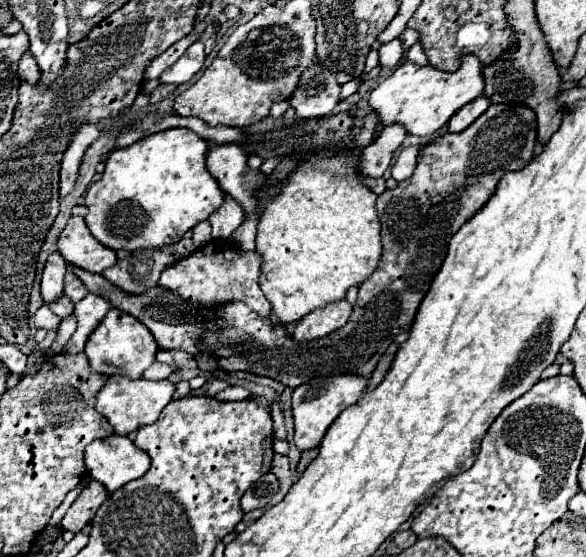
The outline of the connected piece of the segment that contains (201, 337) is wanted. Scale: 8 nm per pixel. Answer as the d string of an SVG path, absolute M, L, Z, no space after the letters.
M493 104L467 130L443 134L425 144L419 150L413 176L377 198L383 254L377 272L361 282L349 322L341 330L313 342L293 340L287 326L261 318L243 302L211 308L199 302L185 302L161 286L135 296L117 290L101 274L73 266L71 270L89 292L109 300L113 308L139 318L153 332L159 348L183 350L193 356L207 356L209 352L217 358L217 366L223 372L243 370L273 378L289 388L297 388L317 376L369 376L393 338L411 328L415 312L443 264L451 236L477 214L481 204L487 204L503 174L521 170L533 160L535 142L537 122L529 106Z

